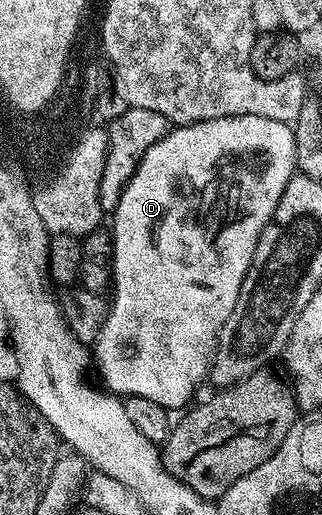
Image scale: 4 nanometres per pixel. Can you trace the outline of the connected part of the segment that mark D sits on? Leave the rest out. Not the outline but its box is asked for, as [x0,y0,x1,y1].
[94,116,296,410]

